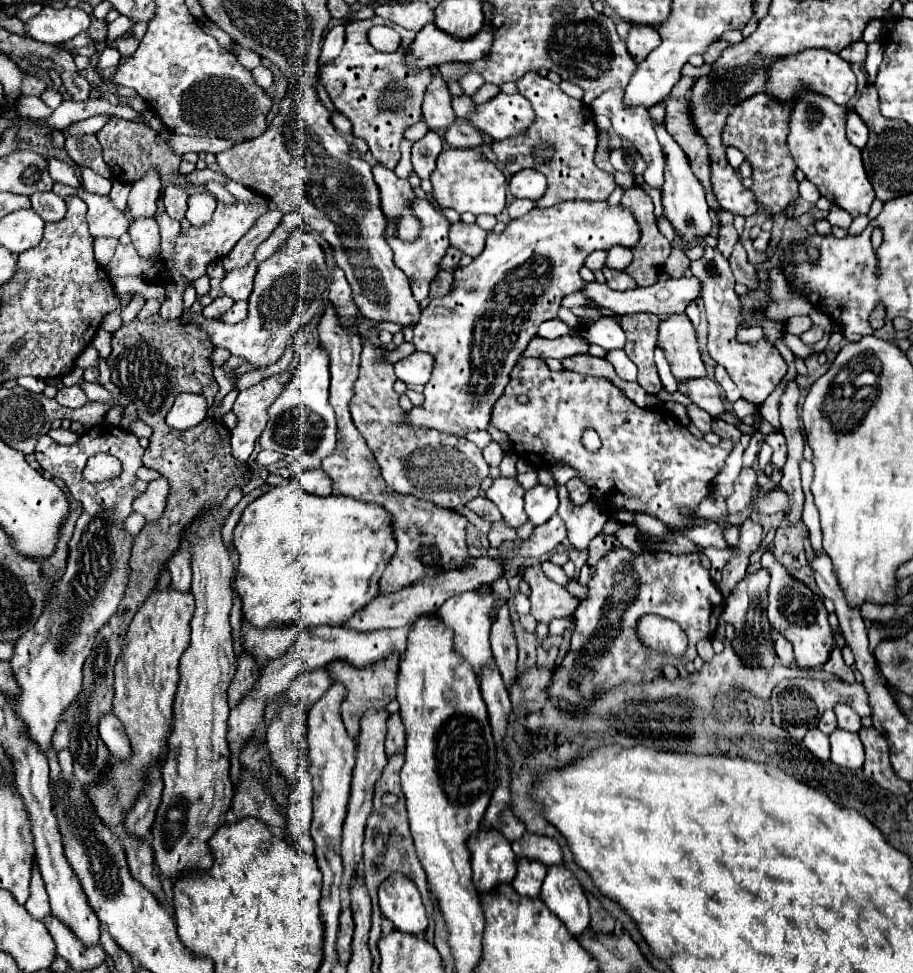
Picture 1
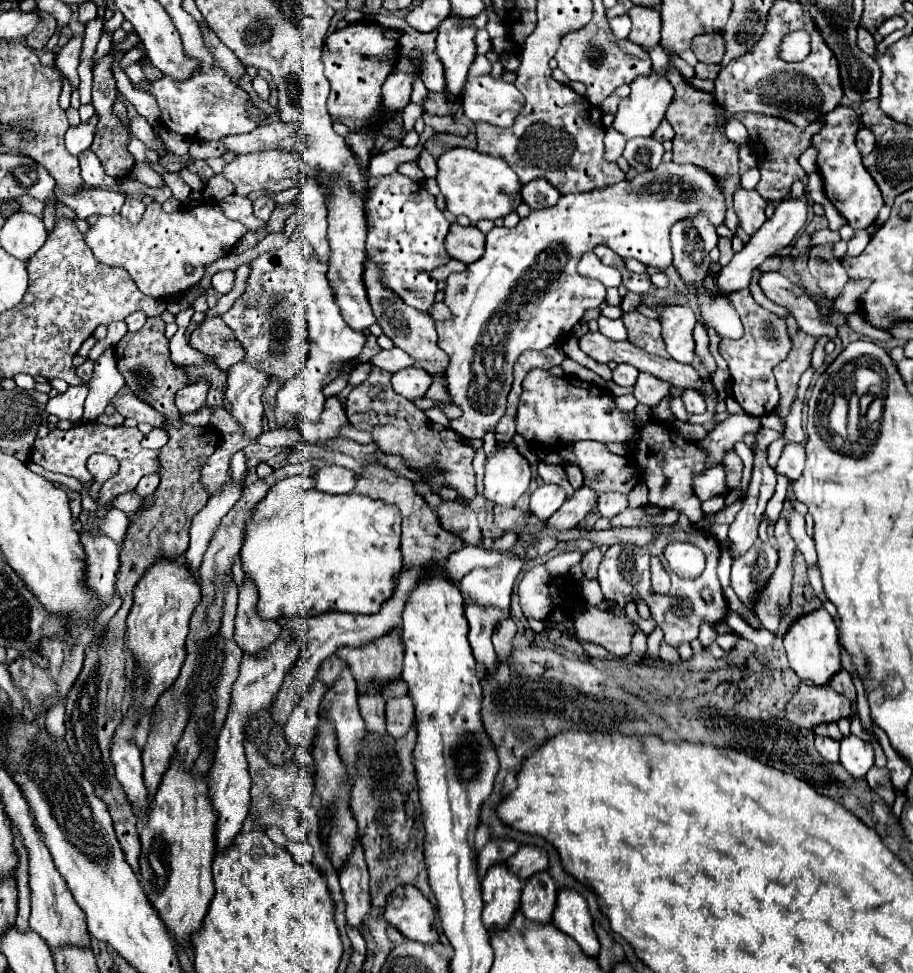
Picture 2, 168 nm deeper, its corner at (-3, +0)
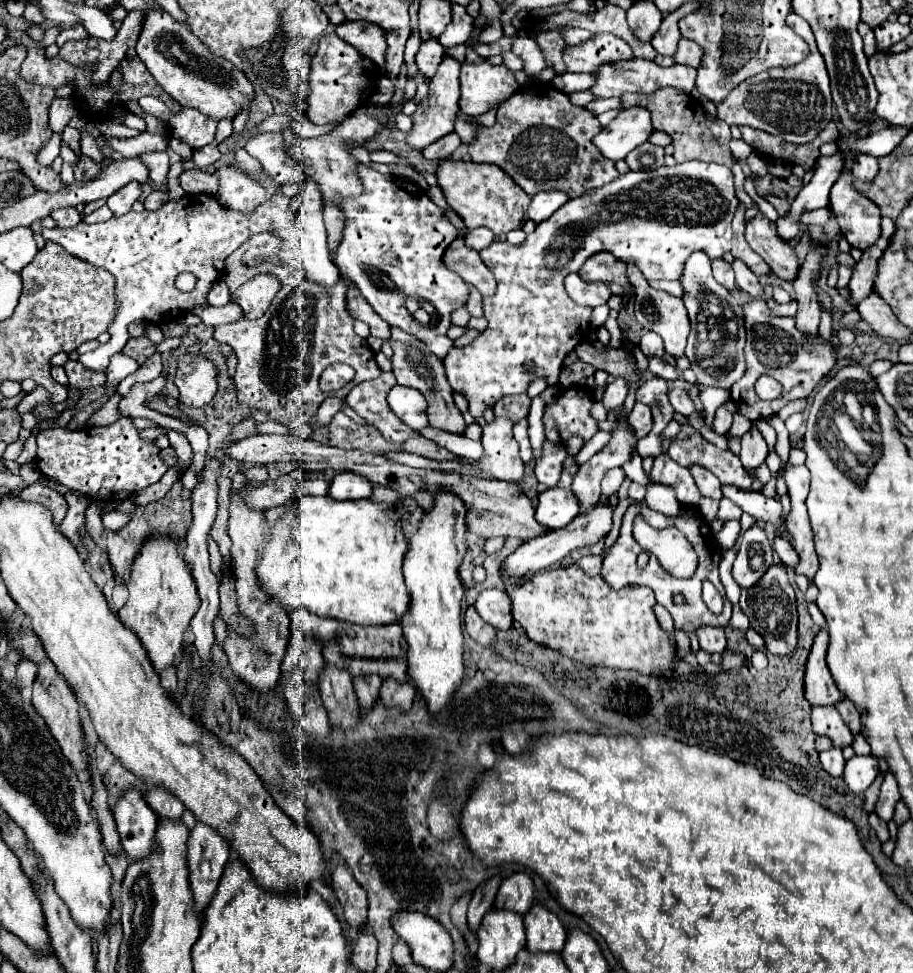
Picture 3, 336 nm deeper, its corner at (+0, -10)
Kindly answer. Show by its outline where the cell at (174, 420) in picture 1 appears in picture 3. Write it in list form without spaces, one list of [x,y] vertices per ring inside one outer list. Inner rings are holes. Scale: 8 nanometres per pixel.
[[[185,354],[179,358],[175,386],[179,388],[179,404],[185,408],[201,408],[217,392],[217,368],[207,358]]]

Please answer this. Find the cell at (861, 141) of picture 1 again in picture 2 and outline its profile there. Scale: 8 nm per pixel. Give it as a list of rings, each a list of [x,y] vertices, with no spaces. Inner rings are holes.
[[[860,128],[858,136],[856,136],[856,146],[858,146],[858,150],[860,150],[862,156],[868,156],[874,150],[874,146],[876,146],[874,134],[868,128]]]

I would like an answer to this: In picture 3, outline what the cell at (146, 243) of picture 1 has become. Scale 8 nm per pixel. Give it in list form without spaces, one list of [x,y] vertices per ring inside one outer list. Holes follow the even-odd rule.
[[[139,182],[127,184],[121,190],[117,190],[113,196],[109,196],[107,206],[111,208],[113,216],[125,216],[131,210],[133,202],[139,198],[139,194],[141,194],[141,184]]]

